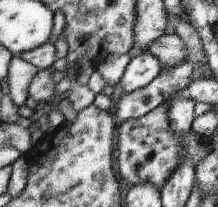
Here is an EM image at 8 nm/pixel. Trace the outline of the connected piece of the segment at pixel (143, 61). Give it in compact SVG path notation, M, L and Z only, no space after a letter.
M150 51L132 56L121 78L123 92L129 93L150 84L160 74L163 67Z

